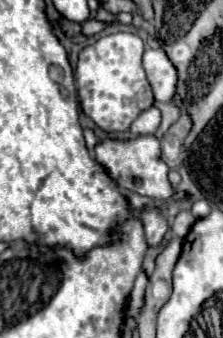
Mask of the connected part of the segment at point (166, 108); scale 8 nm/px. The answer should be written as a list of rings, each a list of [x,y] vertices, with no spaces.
[[[154,101],[154,107],[160,109],[162,121],[176,121],[178,115],[180,115],[178,107],[174,107],[174,105],[170,105],[170,103],[156,103],[156,101]]]

